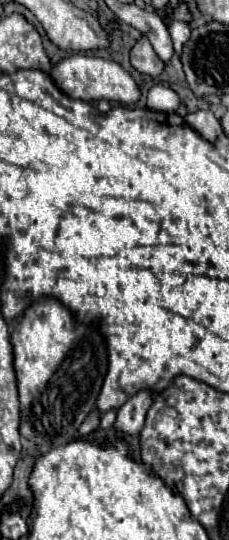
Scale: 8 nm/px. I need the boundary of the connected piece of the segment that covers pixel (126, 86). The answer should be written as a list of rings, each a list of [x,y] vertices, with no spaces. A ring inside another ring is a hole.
[[[71,55],[61,59],[53,71],[51,77],[55,79],[57,87],[73,97],[73,99],[81,99],[81,101],[111,101],[111,103],[119,103],[119,105],[137,105],[137,101],[141,99],[141,91],[137,87],[137,83],[133,81],[133,77],[115,61],[109,59],[101,59],[101,57],[89,57],[89,55]]]

